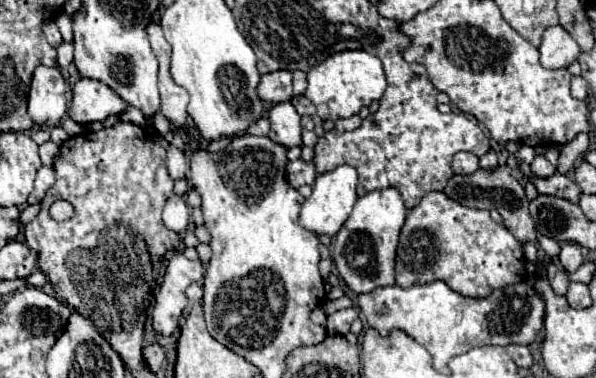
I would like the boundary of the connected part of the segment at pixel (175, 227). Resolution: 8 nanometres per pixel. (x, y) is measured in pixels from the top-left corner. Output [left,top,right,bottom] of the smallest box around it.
[162,195,190,233]

